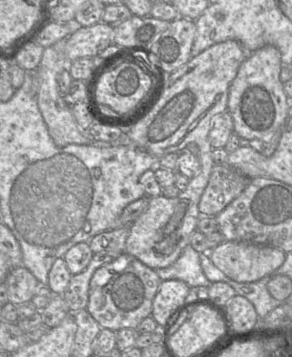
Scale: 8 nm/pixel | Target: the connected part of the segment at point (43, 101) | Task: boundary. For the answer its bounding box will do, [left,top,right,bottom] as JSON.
[36,38,97,147]

